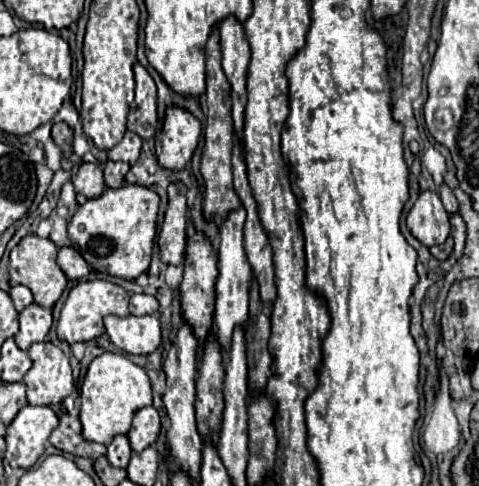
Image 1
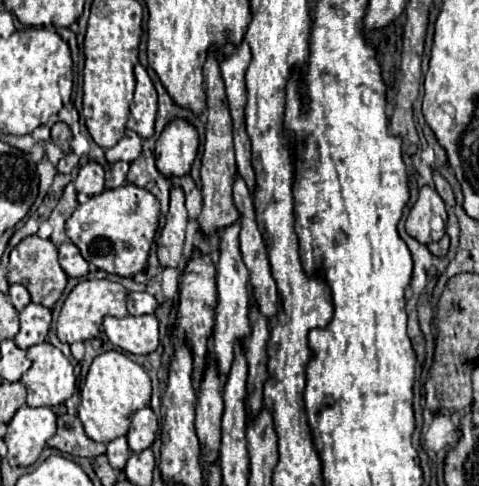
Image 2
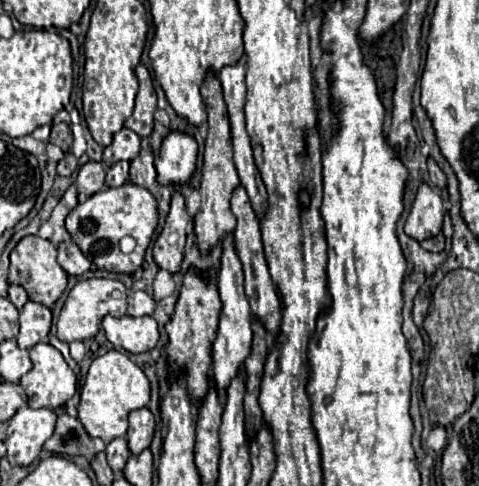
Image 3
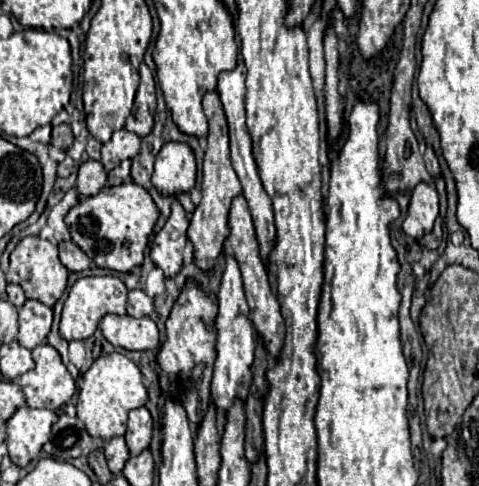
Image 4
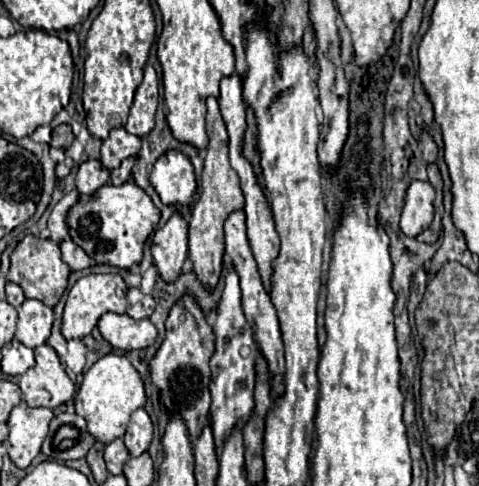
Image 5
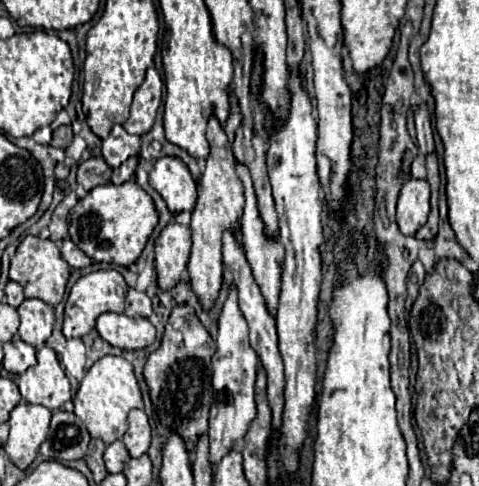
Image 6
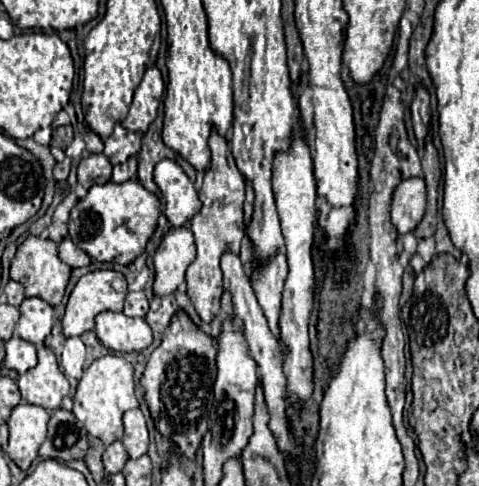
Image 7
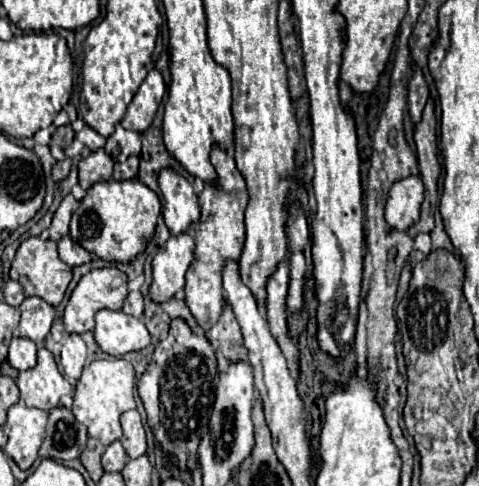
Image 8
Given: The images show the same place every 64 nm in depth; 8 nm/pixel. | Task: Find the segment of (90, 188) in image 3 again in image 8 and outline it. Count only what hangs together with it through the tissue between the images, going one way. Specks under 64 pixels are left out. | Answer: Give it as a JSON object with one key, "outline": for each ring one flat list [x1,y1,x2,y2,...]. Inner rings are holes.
{"outline":[[100,148,100,150,92,152,88,158,82,158,78,164,78,170,80,170,80,186,90,188,94,182,112,178,114,162,106,154,106,150]]}

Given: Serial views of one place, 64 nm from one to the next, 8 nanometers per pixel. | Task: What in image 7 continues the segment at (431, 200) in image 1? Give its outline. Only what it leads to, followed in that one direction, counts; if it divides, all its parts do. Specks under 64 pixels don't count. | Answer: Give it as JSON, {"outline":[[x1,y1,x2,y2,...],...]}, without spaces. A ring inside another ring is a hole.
{"outline":[[408,178,400,182,392,194,390,220,400,234,412,232,422,220,426,206,426,184,422,178]]}

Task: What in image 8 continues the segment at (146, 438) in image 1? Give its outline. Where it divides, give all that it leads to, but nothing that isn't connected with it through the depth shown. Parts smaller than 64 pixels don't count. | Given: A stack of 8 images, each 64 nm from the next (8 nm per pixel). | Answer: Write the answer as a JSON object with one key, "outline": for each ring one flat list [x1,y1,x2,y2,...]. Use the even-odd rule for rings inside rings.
{"outline":[[138,410,124,412,120,422,122,422,122,430,124,430,124,436,120,438,120,442,124,444,128,456,138,458,138,456,146,454,146,432,144,432,144,424,140,420]]}

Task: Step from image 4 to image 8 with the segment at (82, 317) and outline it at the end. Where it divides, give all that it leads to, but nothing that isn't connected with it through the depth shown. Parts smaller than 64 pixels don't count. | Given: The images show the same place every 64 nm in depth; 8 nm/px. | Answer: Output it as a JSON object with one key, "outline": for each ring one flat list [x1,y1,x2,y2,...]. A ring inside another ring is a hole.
{"outline":[[98,268,98,270,90,270,88,274,84,274,78,282,78,286,74,288,66,310,64,310,64,328,70,334,82,334,88,330,94,330,94,314,102,308,108,310,122,310,124,298,128,296,128,286,126,286,126,274,120,272,118,268]]}

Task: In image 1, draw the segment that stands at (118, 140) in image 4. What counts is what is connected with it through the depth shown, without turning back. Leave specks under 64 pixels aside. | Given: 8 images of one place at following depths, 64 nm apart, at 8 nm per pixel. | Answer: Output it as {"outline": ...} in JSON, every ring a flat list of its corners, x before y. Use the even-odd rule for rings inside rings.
{"outline":[[126,132,122,142,118,146,114,146,112,150,108,150,108,160,112,160,112,162,122,160,122,162,134,164,140,156,140,148,142,148,142,138,136,136,134,132]]}

